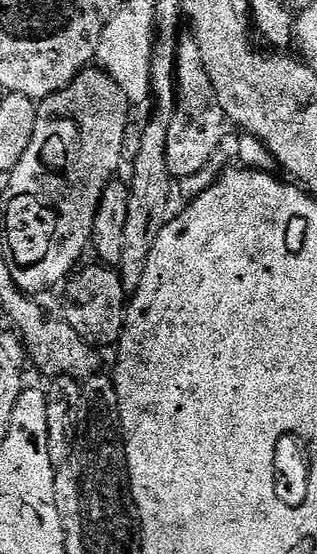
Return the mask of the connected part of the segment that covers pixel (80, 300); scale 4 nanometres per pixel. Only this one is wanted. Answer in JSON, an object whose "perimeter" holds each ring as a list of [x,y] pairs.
{"perimeter":[[[81,266],[67,280],[68,304],[64,307],[65,316],[63,315],[63,318],[72,331],[78,333],[80,339],[85,339],[97,349],[103,349],[103,347],[110,346],[111,343],[113,346],[119,342],[120,324],[126,304],[126,288],[124,280],[111,266],[97,266]]]}

